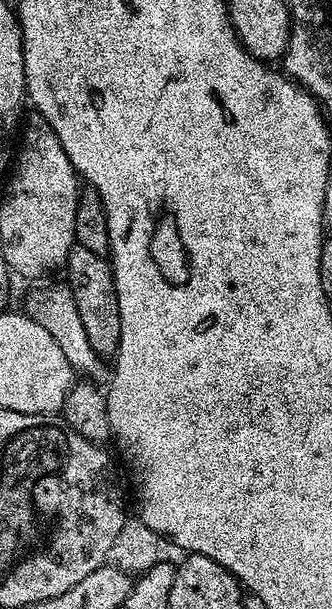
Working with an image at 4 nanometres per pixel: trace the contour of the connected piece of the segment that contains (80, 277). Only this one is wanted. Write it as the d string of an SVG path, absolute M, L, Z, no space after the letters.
M74 245L66 257L63 266L64 273L66 279L64 282L67 284L71 297L74 298L75 308L78 309L90 348L101 357L116 356L121 340L121 322L119 321L119 301L115 293L113 269L108 258L99 253L91 253L90 249Z

